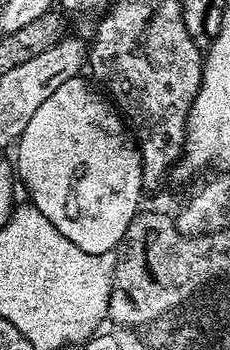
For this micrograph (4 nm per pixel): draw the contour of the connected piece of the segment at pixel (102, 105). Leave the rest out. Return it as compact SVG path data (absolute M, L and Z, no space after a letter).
M75 77L64 81L28 121L28 129L16 144L16 175L26 186L29 202L44 213L64 235L90 254L113 252L121 243L128 225L139 214L138 202L142 199L142 155L131 128L124 122L113 102L101 90L89 87L85 78Z

